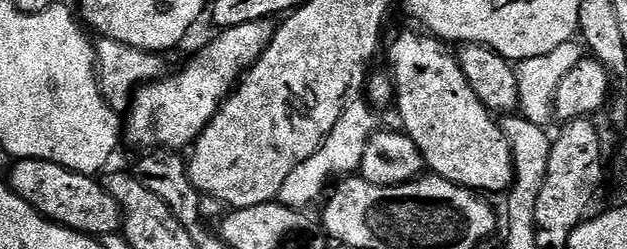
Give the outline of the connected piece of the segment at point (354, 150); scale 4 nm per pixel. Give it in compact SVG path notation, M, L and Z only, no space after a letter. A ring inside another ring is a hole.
M352 100L345 107L341 119L337 119L337 127L329 131L325 143L305 163L293 167L289 179L285 179L281 194L282 204L288 205L290 209L306 210L306 205L311 205L319 196L324 196L323 188L327 185L330 177L334 179L346 179L359 173L361 159L365 155L365 147L369 139L380 128L379 121L375 118L376 110L366 100Z

